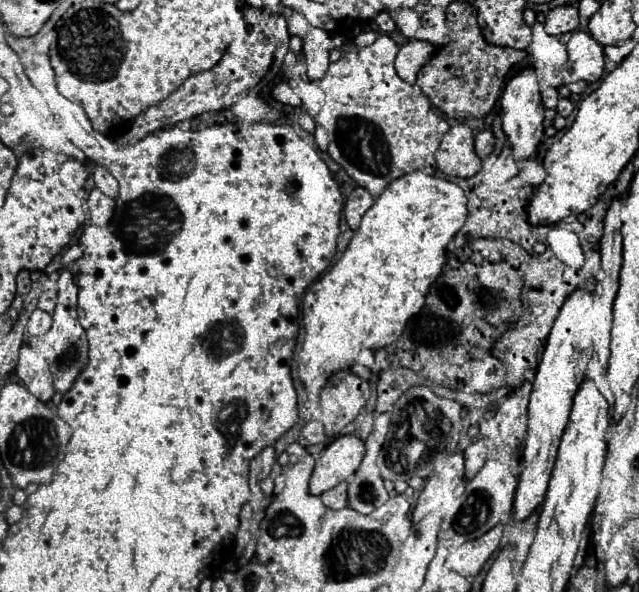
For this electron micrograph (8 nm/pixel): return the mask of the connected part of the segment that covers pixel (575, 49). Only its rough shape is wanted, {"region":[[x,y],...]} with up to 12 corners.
{"region":[[575,32],[567,44],[565,82],[601,80],[603,46]]}

